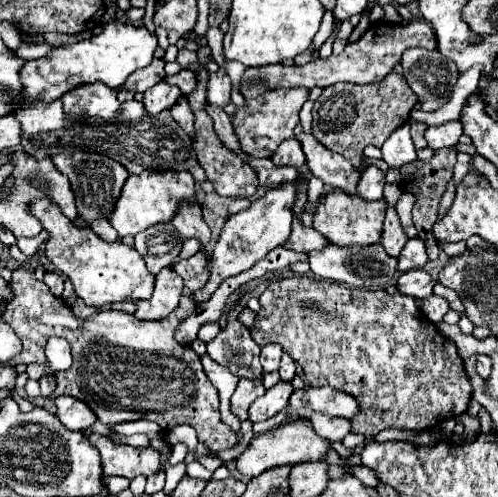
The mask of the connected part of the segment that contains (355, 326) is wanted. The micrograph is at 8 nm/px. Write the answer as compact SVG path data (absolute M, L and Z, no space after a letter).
M291 276L291 278L283 278L277 282L271 282L267 286L267 290L261 294L259 298L261 302L261 310L257 312L255 324L251 326L251 338L259 344L259 346L267 346L271 342L277 342L283 346L283 350L303 368L305 378L311 386L323 386L323 384L331 384L333 390L351 394L357 404L359 404L359 412L355 418L351 418L351 432L353 434L363 434L365 438L373 438L377 436L381 430L387 428L399 428L399 430L411 430L411 432L421 432L421 430L431 430L435 426L439 426L443 420L447 418L457 418L459 414L463 414L471 402L471 384L469 384L469 376L463 368L463 360L457 352L457 346L449 342L449 356L447 356L447 338L441 336L441 332L437 330L435 324L427 322L427 318L423 318L421 310L417 308L413 298L407 298L403 294L387 294L385 290L351 290L349 286L331 282L331 280L313 280L309 276Z

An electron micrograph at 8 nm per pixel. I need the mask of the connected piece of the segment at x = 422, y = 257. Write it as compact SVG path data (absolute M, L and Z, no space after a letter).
M411 238L411 240L403 246L403 250L401 250L397 270L399 270L399 272L407 272L407 270L413 270L413 268L421 268L427 260L429 260L429 258L427 258L423 240L421 240L421 238Z

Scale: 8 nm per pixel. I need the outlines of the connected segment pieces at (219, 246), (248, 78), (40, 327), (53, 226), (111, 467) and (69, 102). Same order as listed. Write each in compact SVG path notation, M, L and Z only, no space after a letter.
M283 184L279 188L267 190L267 194L263 198L255 200L247 210L243 210L235 216L229 216L229 220L225 222L225 226L221 230L221 236L215 244L211 260L207 264L209 280L201 290L195 292L195 300L199 304L207 302L225 278L249 270L255 262L265 258L265 254L269 250L273 250L277 246L283 246L283 242L291 234L293 200L295 200L295 184Z
M377 22L371 24L369 30L353 44L347 44L341 54L331 54L329 58L317 58L311 60L303 66L297 64L271 64L271 66L257 66L257 68L247 68L243 72L239 92L245 96L245 100L257 98L267 90L277 90L277 88L293 88L293 86L303 86L303 88L327 88L337 82L351 82L351 84L371 84L383 80L393 66L399 62L403 50L411 46L421 46L427 50L435 50L435 32L433 28L423 22L401 22L401 24L391 24L391 22Z
M25 264L13 270L9 288L13 298L7 300L3 318L19 336L23 350L11 362L43 362L45 344L51 336L61 336L69 342L73 364L69 370L55 374L57 388L51 398L73 396L85 402L107 426L129 420L151 420L161 426L163 432L179 424L195 428L199 442L211 452L233 448L239 438L221 420L217 388L203 372L199 356L191 346L183 346L175 340L177 326L193 312L191 298L181 298L175 314L169 314L159 322L143 322L133 314L99 310L93 316L79 320L71 314L71 308L51 294L51 290L35 278L33 266Z
M39 200L31 204L31 212L39 218L43 228L51 236L49 242L45 242L47 258L57 266L59 272L63 272L73 282L75 294L87 306L101 308L113 302L137 302L151 298L155 276L147 270L143 258L139 258L139 252L133 246L127 246L121 240L109 244L93 234L89 228L75 228L73 222L69 222L61 214L61 210L49 200Z
M91 434L89 442L101 454L105 476L123 476L133 480L137 476L153 476L163 468L161 454L151 446L115 446L107 436L101 434Z
M93 82L91 86L79 86L79 90L63 94L61 102L67 114L79 118L89 118L89 116L115 118L121 112L117 90L105 86L103 82Z

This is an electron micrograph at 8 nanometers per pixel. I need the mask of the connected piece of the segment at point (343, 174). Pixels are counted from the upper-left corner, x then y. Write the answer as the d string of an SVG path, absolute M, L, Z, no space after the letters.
M301 132L299 134L303 152L307 156L307 166L311 166L313 174L321 178L325 184L343 190L345 194L357 194L357 182L361 178L361 172L353 168L349 160L343 156L327 150L323 144L319 144L311 134Z

